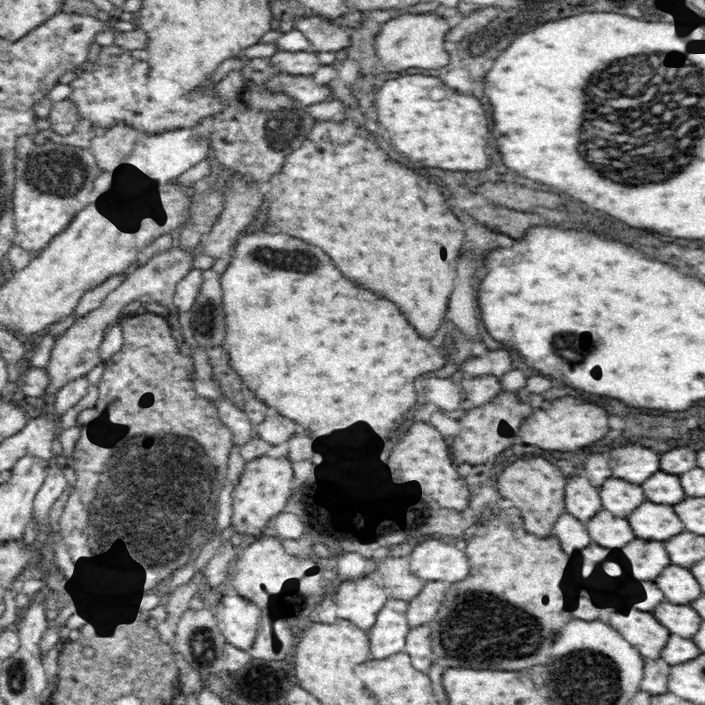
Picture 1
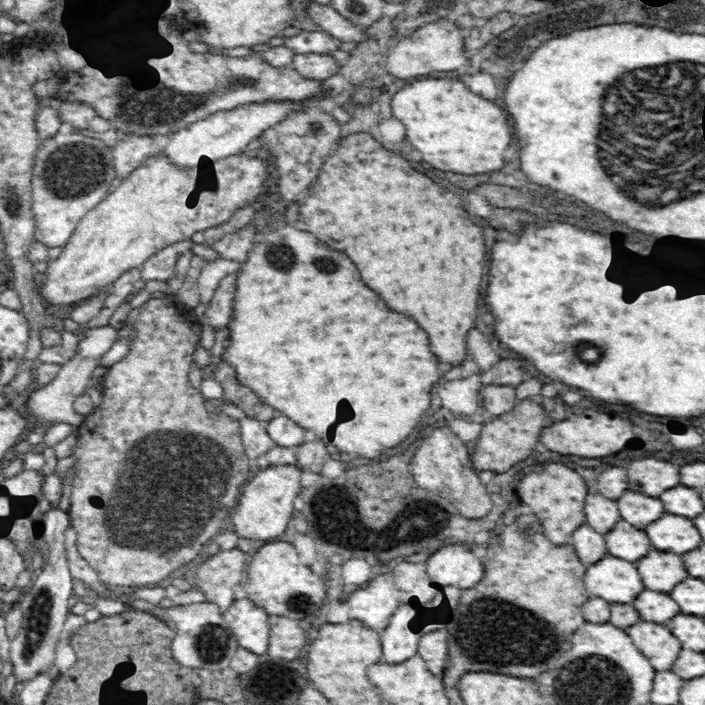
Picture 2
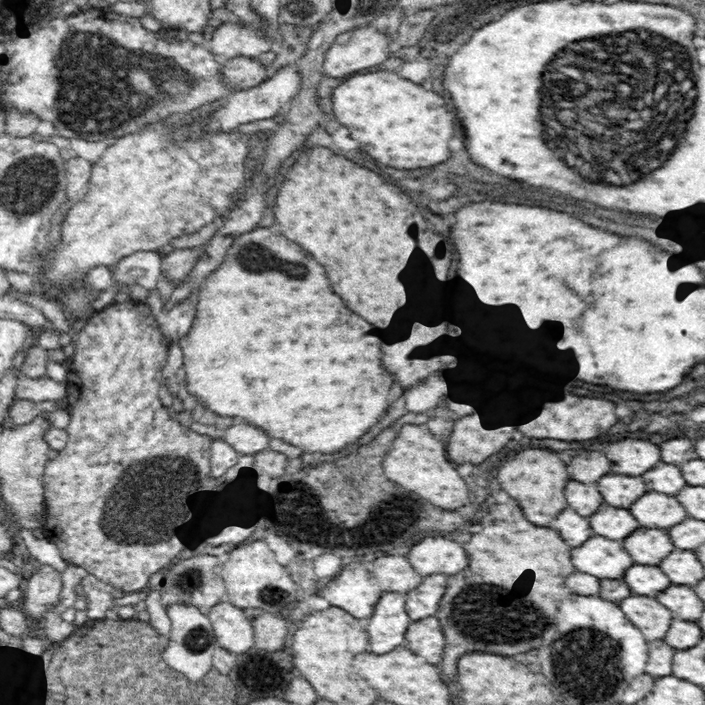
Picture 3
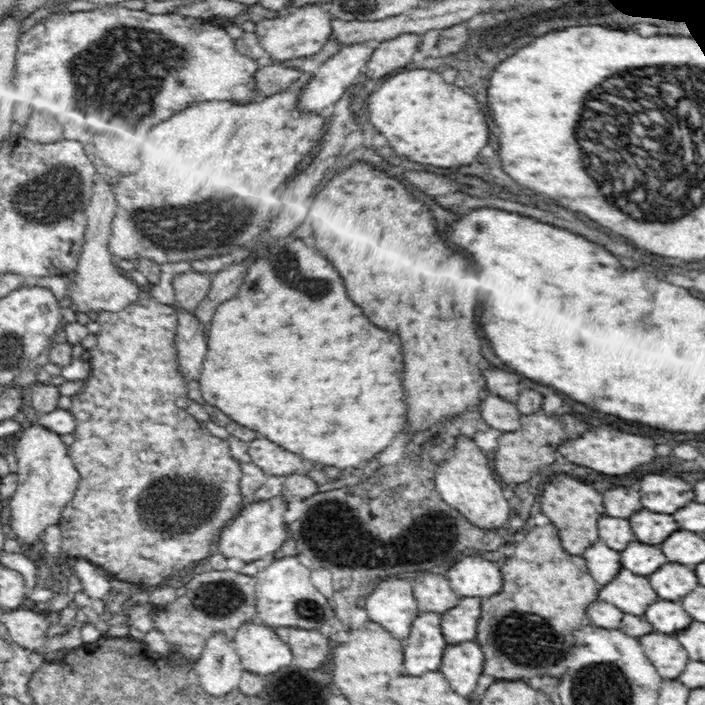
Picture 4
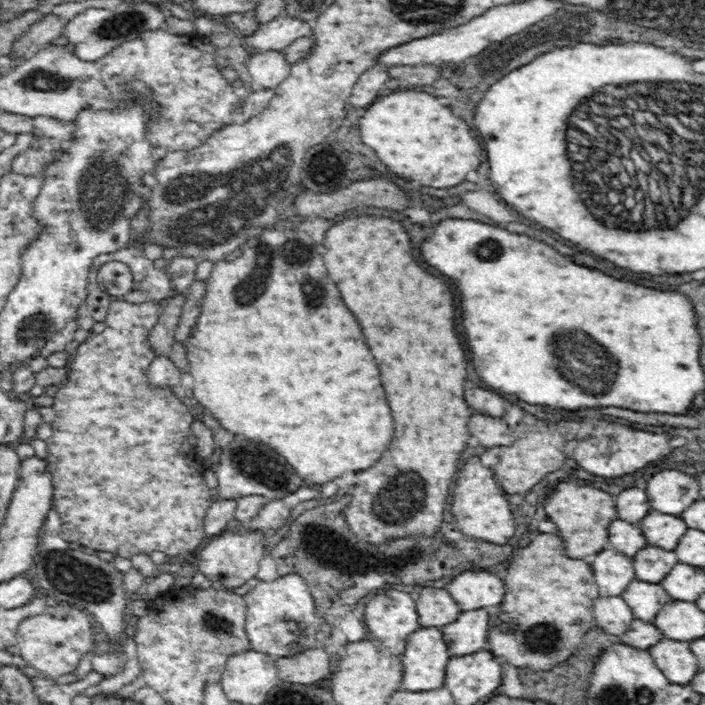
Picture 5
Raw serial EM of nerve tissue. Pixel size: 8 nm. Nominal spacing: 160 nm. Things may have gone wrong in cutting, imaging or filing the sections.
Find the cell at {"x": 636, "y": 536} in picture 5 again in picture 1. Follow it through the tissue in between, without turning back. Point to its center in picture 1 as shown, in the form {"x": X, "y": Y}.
{"x": 584, "y": 501}

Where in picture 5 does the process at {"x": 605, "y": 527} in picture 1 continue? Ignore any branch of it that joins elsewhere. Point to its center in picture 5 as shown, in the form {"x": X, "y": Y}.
{"x": 651, "y": 564}

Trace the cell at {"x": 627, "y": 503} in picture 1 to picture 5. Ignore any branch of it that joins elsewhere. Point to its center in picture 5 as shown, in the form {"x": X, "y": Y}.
{"x": 662, "y": 530}

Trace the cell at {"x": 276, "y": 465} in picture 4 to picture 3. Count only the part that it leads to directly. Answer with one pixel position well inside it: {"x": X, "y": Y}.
{"x": 246, "y": 440}

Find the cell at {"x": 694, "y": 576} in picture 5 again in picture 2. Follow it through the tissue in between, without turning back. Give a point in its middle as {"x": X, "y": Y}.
{"x": 661, "y": 572}

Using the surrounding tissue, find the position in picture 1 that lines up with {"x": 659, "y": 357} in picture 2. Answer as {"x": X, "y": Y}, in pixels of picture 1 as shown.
{"x": 639, "y": 349}

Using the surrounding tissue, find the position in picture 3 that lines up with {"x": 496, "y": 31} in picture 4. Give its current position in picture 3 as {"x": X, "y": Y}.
{"x": 443, "y": 27}

